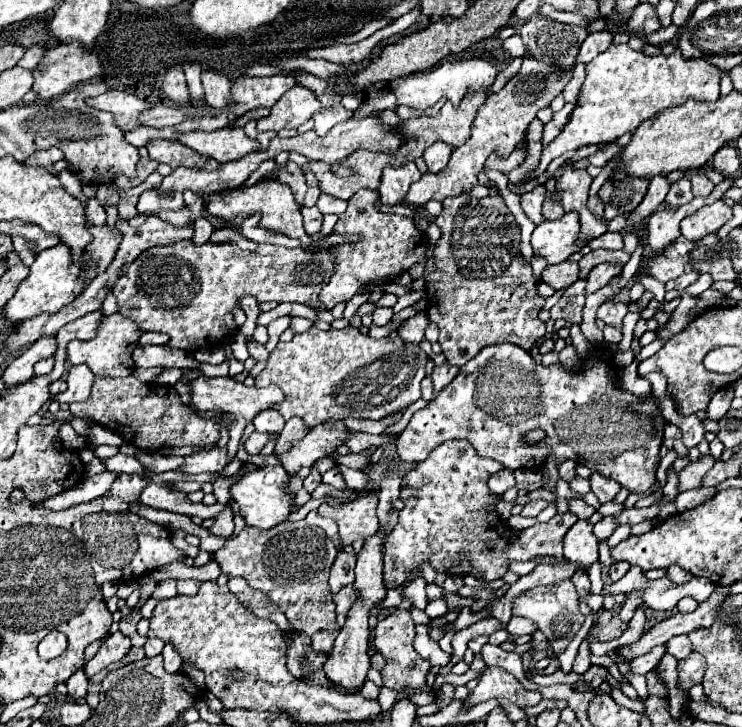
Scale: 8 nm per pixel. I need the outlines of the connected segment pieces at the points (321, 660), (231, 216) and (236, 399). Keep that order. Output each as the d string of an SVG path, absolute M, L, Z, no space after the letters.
M293 632L287 640L287 668L293 676L303 678L307 684L331 686L333 682L325 676L323 664L327 662L327 652L317 652L311 646L311 638L301 632Z
M275 178L259 180L253 186L241 186L241 188L233 188L227 192L209 194L207 210L209 210L209 214L223 218L225 222L241 222L241 218L247 218L249 214L261 212L261 222L259 222L261 228L267 228L273 232L283 232L289 238L303 238L303 234L305 234L305 240L309 240L307 232L303 228L303 218L301 218L299 206L295 204L291 188L287 184L281 184Z
M201 376L197 380L191 382L191 398L193 398L193 410L199 410L199 412L223 412L223 414L229 414L231 420L233 420L233 430L229 430L229 456L233 458L237 454L237 446L241 442L241 436L245 432L245 426L263 410L279 404L285 400L285 394L277 388L277 386L267 386L267 388L247 388L243 382L237 382L233 378L207 378L207 376Z

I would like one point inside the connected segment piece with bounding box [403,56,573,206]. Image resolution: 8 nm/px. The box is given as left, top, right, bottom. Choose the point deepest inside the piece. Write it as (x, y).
(501, 122)

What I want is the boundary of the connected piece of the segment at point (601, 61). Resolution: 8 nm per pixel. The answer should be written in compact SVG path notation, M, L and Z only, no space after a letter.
M611 44L603 54L585 64L587 78L581 86L575 110L561 130L561 134L543 148L537 168L525 174L523 182L539 178L549 164L569 150L577 150L587 144L615 142L625 132L635 132L637 126L667 106L681 106L689 98L715 102L719 98L721 70L711 66L707 60L685 60L675 50L671 56L647 56L631 50L627 44Z

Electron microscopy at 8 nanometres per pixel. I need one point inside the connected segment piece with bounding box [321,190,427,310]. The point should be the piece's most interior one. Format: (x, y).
(391, 244)

